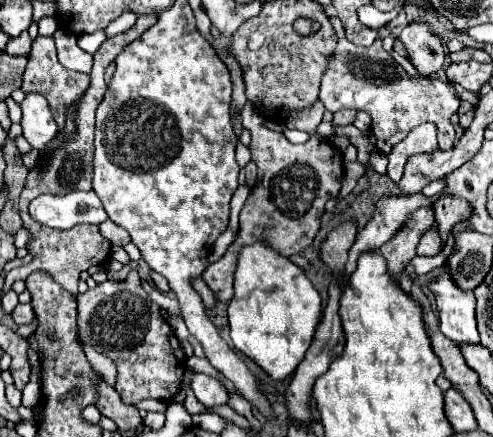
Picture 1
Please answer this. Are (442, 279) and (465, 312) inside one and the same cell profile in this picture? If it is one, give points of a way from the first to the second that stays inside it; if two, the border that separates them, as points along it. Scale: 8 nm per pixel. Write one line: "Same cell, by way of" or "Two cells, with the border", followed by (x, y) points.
Same cell, by way of (451, 303)

